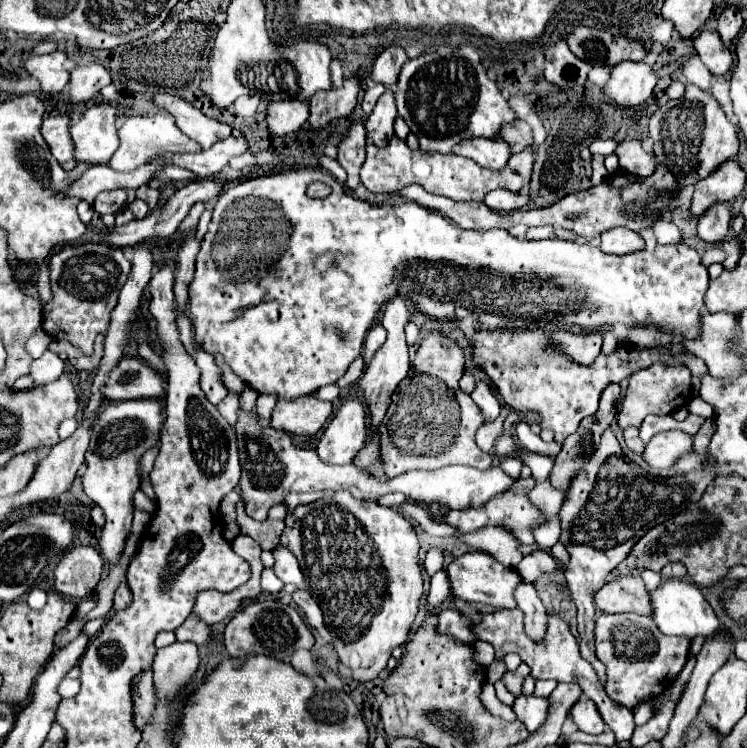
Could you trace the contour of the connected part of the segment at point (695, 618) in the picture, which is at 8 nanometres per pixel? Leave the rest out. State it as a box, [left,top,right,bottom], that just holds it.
[650,580,724,642]

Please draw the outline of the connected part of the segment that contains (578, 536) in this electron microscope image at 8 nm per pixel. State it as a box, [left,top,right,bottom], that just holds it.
[558,428,716,684]

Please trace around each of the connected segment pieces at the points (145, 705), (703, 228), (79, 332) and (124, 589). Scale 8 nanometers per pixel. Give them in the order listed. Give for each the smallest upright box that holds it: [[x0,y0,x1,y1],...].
[[132,670,156,730],[698,202,730,244],[44,242,130,354],[114,582,132,612]]

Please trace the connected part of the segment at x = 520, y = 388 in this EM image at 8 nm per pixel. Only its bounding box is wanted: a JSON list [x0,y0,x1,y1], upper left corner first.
[468,330,652,444]

